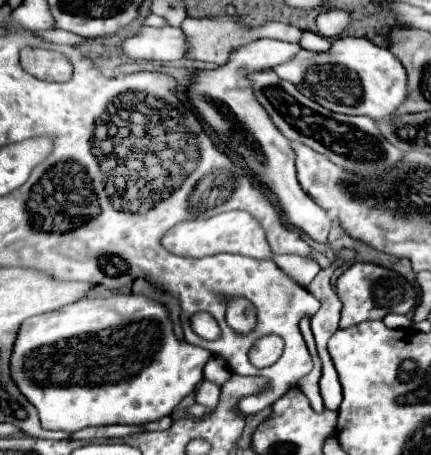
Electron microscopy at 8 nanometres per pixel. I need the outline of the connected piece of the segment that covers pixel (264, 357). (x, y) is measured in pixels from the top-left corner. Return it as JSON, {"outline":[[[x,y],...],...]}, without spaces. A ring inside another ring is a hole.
{"outline":[[[276,335],[262,337],[249,352],[251,363],[257,368],[265,368],[278,361],[278,353],[282,353],[284,343]]]}

